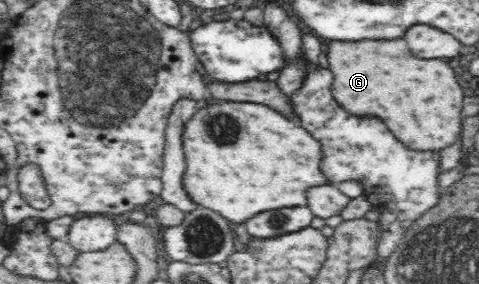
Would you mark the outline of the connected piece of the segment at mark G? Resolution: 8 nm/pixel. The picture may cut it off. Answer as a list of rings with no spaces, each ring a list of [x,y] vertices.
[[[333,41],[329,45],[329,65],[335,75],[333,95],[349,115],[355,117],[377,117],[393,133],[393,137],[415,152],[439,153],[457,143],[461,133],[463,113],[463,90],[453,67],[441,59],[417,59],[409,53],[407,43],[399,41]]]

